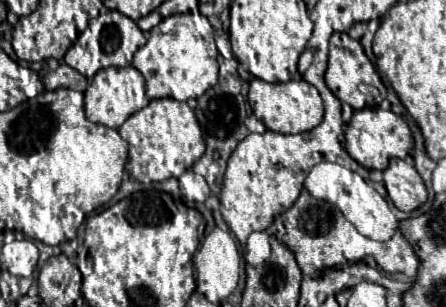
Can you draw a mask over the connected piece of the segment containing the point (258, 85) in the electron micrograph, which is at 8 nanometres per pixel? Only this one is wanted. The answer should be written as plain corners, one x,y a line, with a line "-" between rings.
253,78
249,84
249,96
247,96
253,114
273,132
281,134
299,134
307,132
321,124
323,120
323,102
315,86
305,82
303,78
295,78
283,84
269,84
259,78

